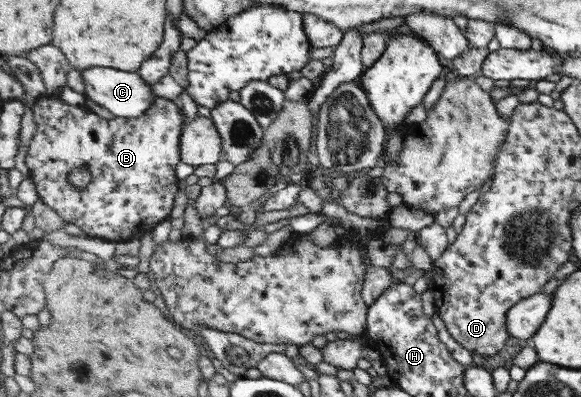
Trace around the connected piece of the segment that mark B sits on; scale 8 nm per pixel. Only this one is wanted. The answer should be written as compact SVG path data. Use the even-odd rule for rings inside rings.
M43 95L34 103L33 112L35 113L35 120L37 123L37 132L34 139L30 142L29 149L20 146L20 152L16 156L16 169L19 170L24 176L31 175L37 185L37 192L41 200L55 209L67 223L73 223L78 226L88 238L100 238L107 242L123 242L131 238L139 237L148 231L151 231L162 223L165 219L170 218L170 213L174 211L174 203L176 203L176 195L178 193L178 177L176 177L176 167L182 161L181 158L181 144L183 137L183 128L186 122L182 109L180 108L178 100L169 100L163 97L158 97L155 104L139 118L118 117L112 119L104 119L100 115L96 115L84 106L72 105L69 100L60 98L55 95ZM85 167L90 170L92 174L92 181L83 190L74 190L73 183L70 179L70 174L73 169Z

